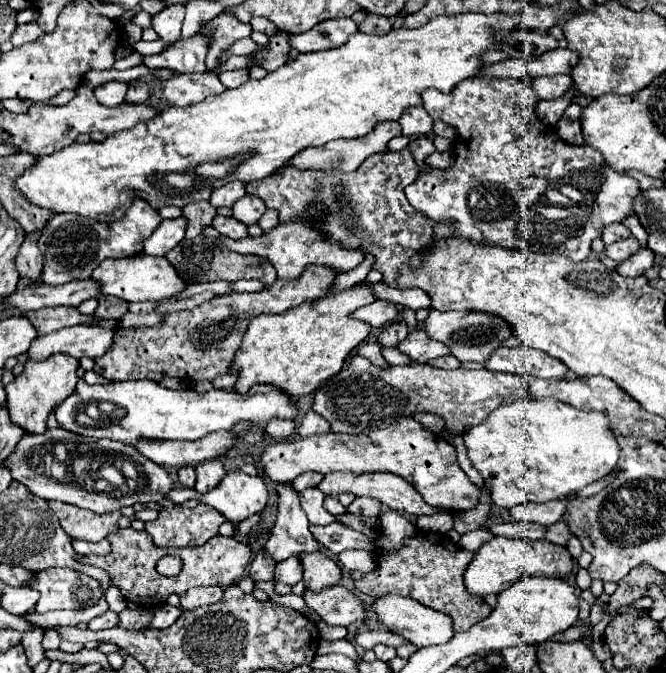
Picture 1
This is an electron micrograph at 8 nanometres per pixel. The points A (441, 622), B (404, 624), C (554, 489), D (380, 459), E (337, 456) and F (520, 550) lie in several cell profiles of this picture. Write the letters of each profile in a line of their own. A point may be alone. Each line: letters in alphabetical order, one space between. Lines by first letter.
A B
C
D E
F

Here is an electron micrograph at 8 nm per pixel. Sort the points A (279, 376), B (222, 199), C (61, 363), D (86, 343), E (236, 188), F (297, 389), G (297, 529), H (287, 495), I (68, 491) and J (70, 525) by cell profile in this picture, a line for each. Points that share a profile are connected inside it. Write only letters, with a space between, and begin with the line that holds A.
A F
B E
C
D
G H
I
J

